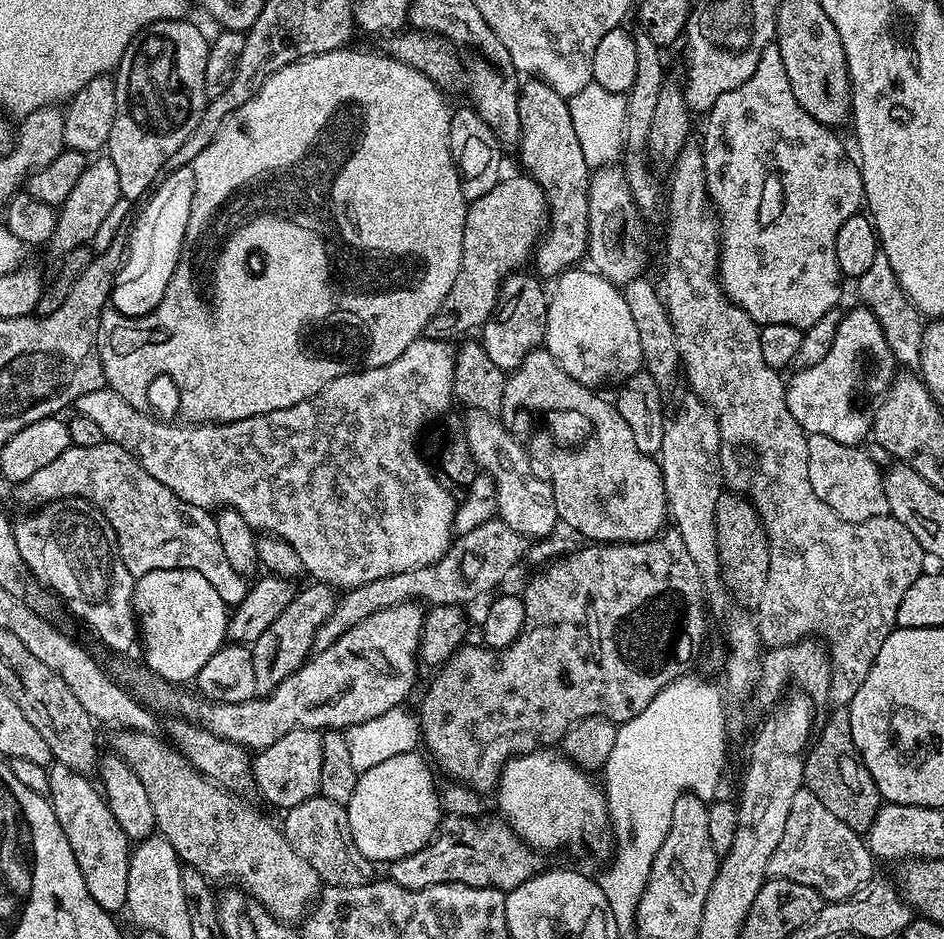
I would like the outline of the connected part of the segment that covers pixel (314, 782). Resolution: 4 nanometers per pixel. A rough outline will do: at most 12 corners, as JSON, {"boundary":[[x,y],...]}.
{"boundary":[[290,730],[255,753],[250,776],[287,810],[320,790],[322,735]]}

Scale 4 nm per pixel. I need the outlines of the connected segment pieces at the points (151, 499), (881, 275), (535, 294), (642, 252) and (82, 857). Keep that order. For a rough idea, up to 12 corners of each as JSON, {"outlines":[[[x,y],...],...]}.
{"outlines":[[[122,446],[70,447],[15,485],[28,506],[80,496],[134,578],[202,574],[246,598],[209,529]],[[884,252],[855,284],[897,365],[919,369],[922,318]],[[517,270],[500,284],[482,343],[513,372],[544,342],[549,293]],[[620,166],[588,181],[589,265],[645,275],[644,220]],[[53,763],[47,799],[90,898],[123,913],[128,836],[88,776]]]}

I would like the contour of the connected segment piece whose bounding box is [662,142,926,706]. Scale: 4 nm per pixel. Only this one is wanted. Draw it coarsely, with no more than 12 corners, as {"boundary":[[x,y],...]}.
{"boundary":[[703,147],[666,184],[662,297],[720,479],[770,566],[761,645],[826,645],[854,698],[924,547],[835,516],[761,325],[720,284]]}

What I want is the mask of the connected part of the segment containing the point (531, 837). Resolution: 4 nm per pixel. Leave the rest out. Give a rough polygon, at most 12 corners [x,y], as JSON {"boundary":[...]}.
{"boundary":[[567,756],[506,762],[503,819],[540,854],[611,853],[603,787]]}

